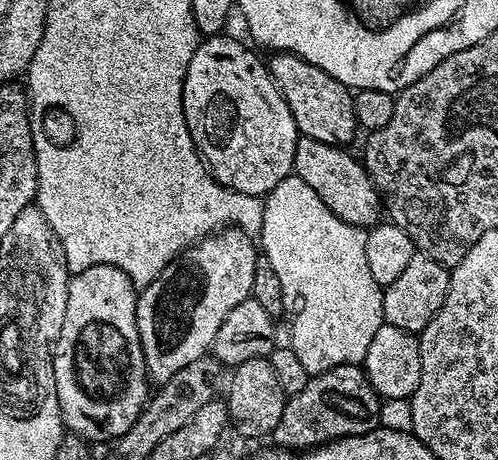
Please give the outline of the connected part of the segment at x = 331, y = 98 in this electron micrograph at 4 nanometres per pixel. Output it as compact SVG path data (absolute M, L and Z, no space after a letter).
M277 55L268 60L269 74L281 90L281 96L287 101L287 109L291 109L291 117L295 117L298 132L304 138L323 141L332 147L349 145L359 134L355 109L353 108L354 92L345 84L335 81L323 69L303 61L297 56Z

